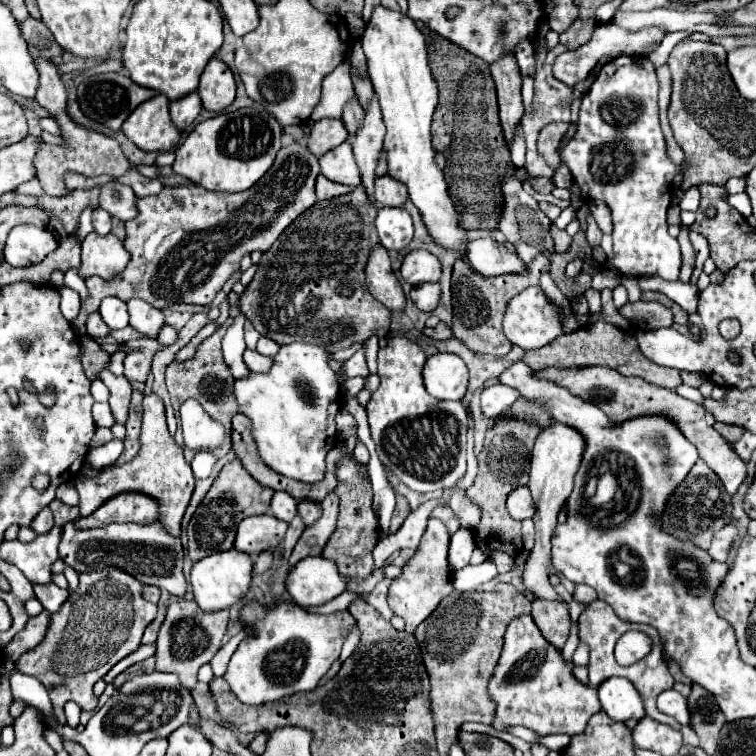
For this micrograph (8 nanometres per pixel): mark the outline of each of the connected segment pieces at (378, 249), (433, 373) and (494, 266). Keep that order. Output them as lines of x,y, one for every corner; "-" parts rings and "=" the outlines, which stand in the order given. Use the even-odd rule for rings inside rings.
375,245
369,253
369,261
365,267
367,277
367,289
369,293
381,301
389,311
403,309
405,307
405,295
401,289
399,279
393,275
389,253
383,249
383,245
=
437,353
423,367
423,383
427,393
437,399
461,401
469,385
467,365
453,353
=
491,237
475,239
467,245
469,263
485,277
497,277
499,273
523,273
525,265
519,261
517,253
509,251
505,245

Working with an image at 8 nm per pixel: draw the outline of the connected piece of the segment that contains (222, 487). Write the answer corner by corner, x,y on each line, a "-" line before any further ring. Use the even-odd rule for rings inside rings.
239,461
227,463
217,479
213,481
211,489
207,491
205,499
201,501
199,509
193,513
189,525
187,525
187,549
189,549
189,559
199,561
211,553
219,551
229,551
233,549
235,543
235,533
237,533
237,523
241,523
245,517
251,515
263,515
269,511
269,503
275,491
259,485
245,469
239,465

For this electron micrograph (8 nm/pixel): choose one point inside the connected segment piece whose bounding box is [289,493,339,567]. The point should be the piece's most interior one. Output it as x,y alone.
313,540

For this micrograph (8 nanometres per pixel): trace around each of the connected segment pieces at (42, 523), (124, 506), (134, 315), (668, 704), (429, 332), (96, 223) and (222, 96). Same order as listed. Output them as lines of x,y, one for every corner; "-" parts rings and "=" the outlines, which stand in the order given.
47,507
47,509
43,509
43,511
31,521
29,527
31,527
37,535
41,535
41,533
47,533
53,525
55,525
55,523
53,523
53,515
51,515
51,511
49,511
49,507
=
121,493
119,497
113,497
113,501
107,501
107,505
101,505
91,517
81,517
75,523
81,525
81,529
91,527
103,527
109,523
153,523
157,521
157,501
143,495
143,493
=
139,299
127,301
127,307
129,307
129,315
131,315
129,325
135,331
139,331
143,337
157,339
161,327
165,325
163,311
155,309
153,305
147,305
145,301
139,301
=
669,689
669,691
665,691
663,695
659,695
659,697
657,697
657,707
659,707
663,713
675,717
681,725
691,727
691,713
689,713
689,709
687,709
687,699
685,699
681,693
677,693
675,689
=
439,323
435,329
425,329
423,333
425,333
427,337
431,337
431,339
437,339
437,341
447,341
447,339
453,337
451,327
445,325
445,323
=
101,207
95,209
93,211
93,227
95,227
95,233
107,235
111,231
111,215
=
211,59
199,83
201,103
207,111
223,111
235,99
235,79
231,69
221,59

